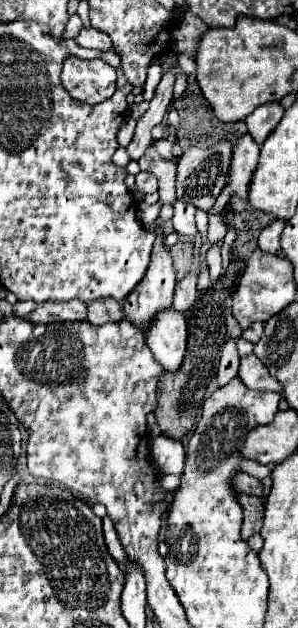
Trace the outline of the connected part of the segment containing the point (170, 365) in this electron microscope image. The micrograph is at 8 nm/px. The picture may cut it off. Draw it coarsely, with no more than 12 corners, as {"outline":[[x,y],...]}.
{"outline":[[172,307],[144,335],[166,371],[182,365],[186,319]]}

